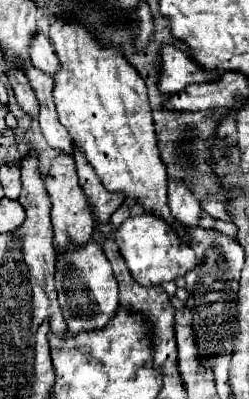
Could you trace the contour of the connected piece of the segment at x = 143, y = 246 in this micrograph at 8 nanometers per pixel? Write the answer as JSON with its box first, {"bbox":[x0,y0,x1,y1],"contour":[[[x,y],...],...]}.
{"bbox":[116,215,196,287],"contour":[[[134,215],[128,217],[116,231],[116,245],[120,249],[122,259],[126,261],[132,277],[144,285],[144,287],[152,287],[152,285],[160,285],[164,281],[174,281],[178,277],[182,277],[186,271],[190,271],[196,265],[196,255],[194,251],[184,243],[182,239],[184,235],[176,233],[176,229],[158,219],[156,215]]]}

